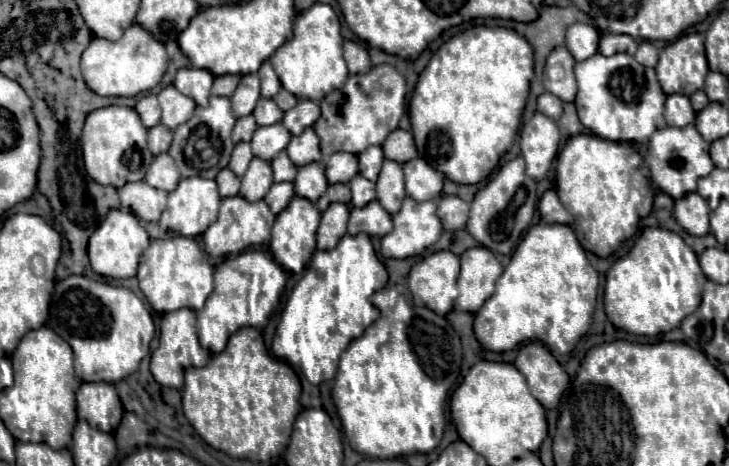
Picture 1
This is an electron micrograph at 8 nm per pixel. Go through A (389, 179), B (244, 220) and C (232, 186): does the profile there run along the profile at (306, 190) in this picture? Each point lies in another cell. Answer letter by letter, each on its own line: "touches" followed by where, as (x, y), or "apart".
A: apart
B: apart
C: apart

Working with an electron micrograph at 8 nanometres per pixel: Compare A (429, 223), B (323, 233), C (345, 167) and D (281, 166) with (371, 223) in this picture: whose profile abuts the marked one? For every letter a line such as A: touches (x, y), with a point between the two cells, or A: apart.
A: touches (392, 227)
B: touches (348, 219)
C: apart
D: apart

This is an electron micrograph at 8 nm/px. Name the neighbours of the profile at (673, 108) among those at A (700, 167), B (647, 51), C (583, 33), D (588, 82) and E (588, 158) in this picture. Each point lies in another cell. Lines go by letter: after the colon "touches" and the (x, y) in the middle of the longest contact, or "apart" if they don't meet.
A: touches (680, 126)
B: apart
C: apart
D: touches (663, 111)
E: apart

